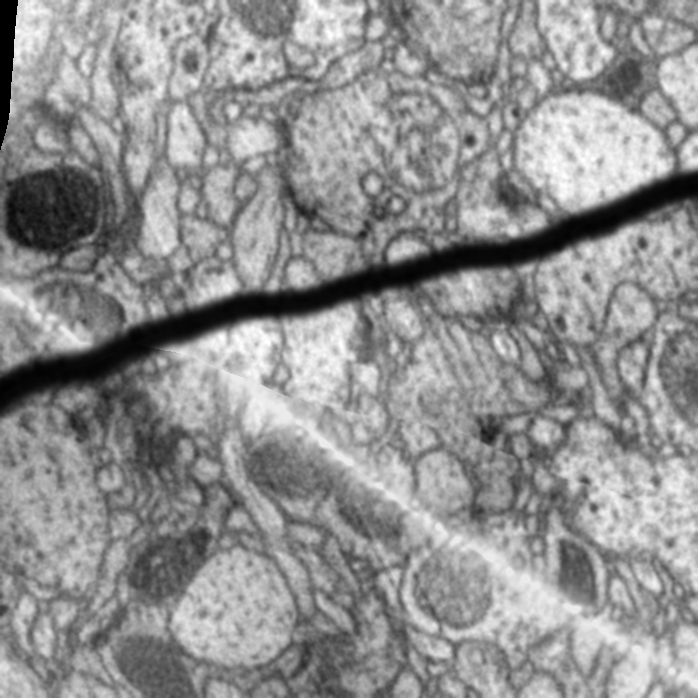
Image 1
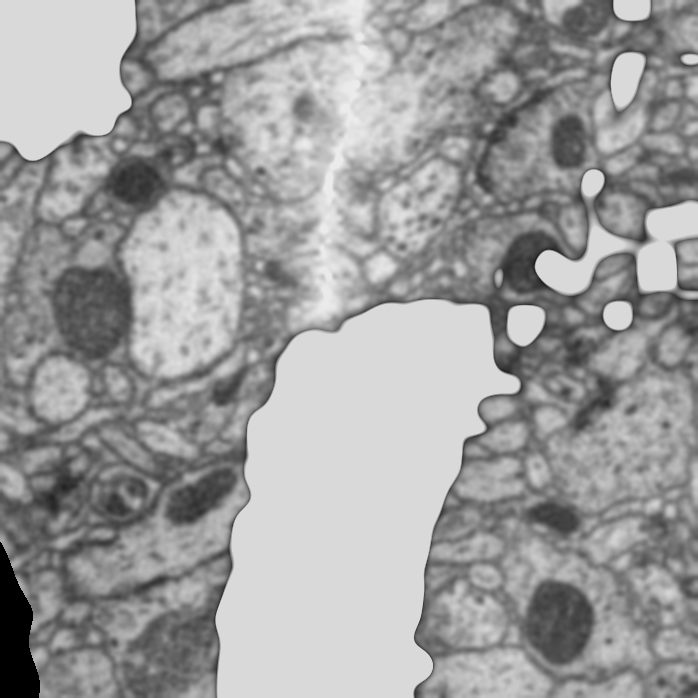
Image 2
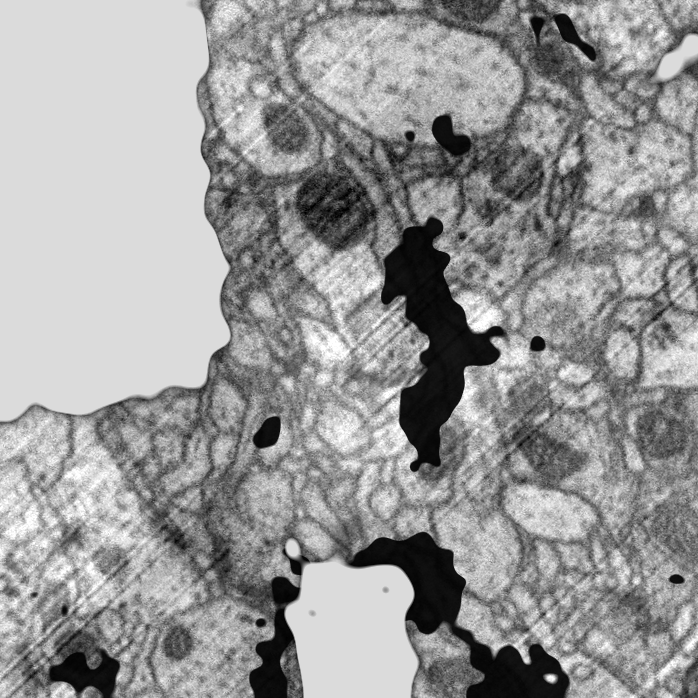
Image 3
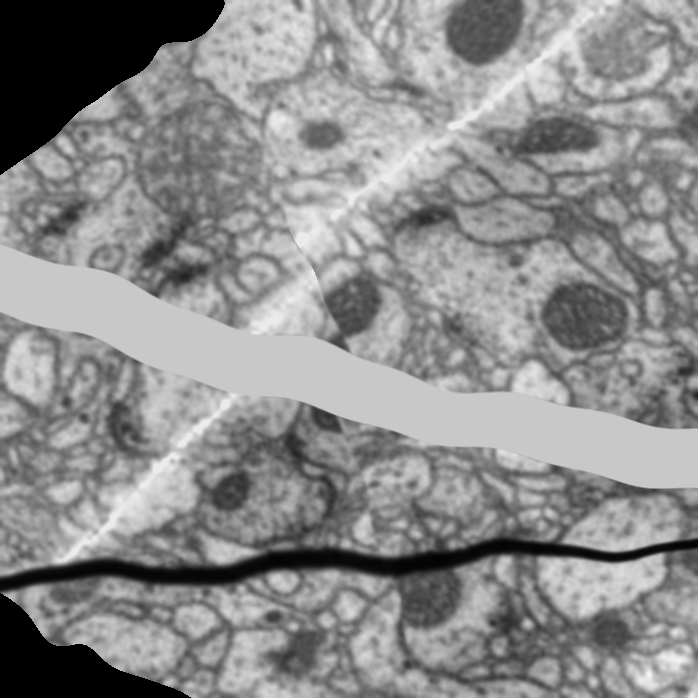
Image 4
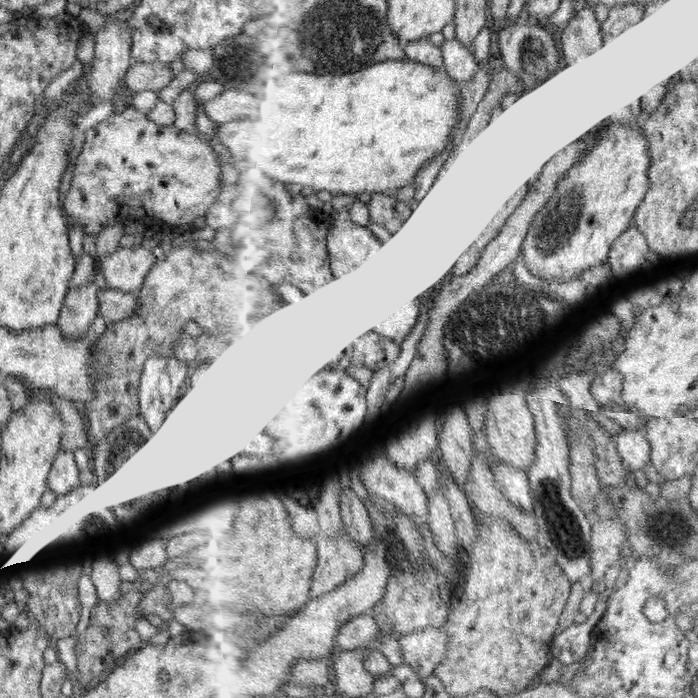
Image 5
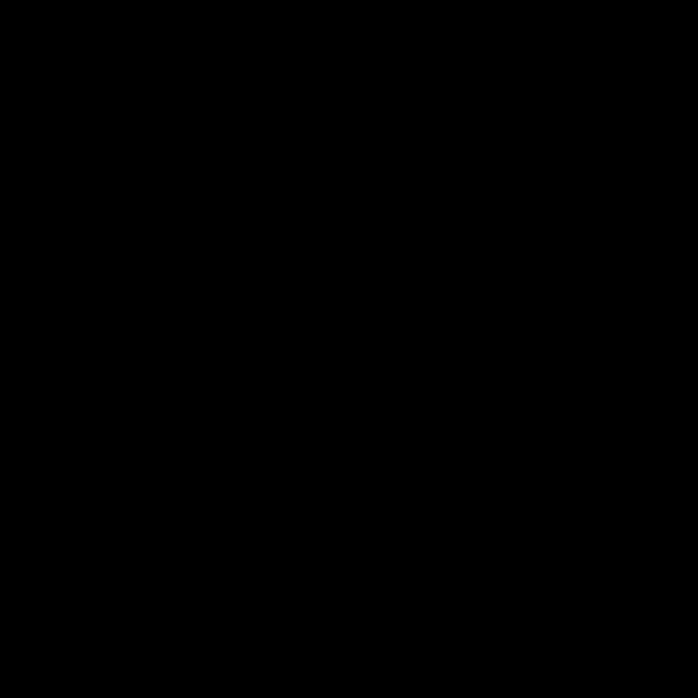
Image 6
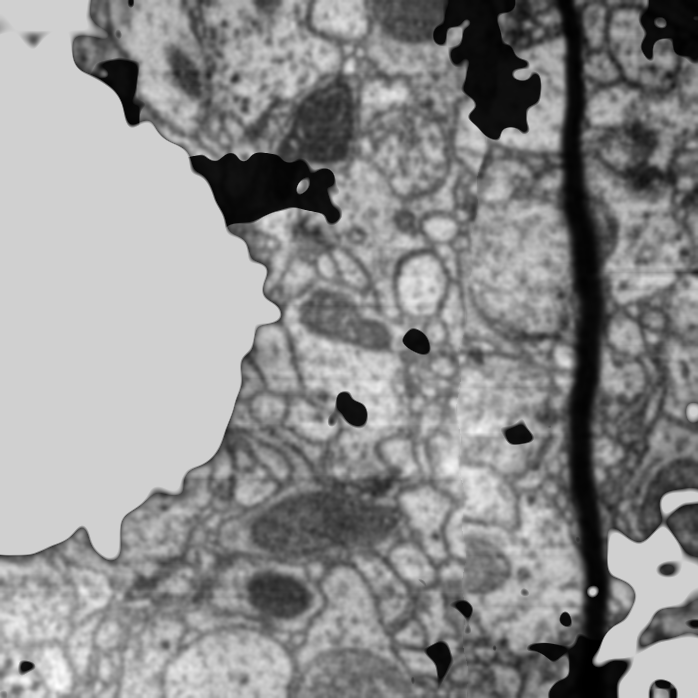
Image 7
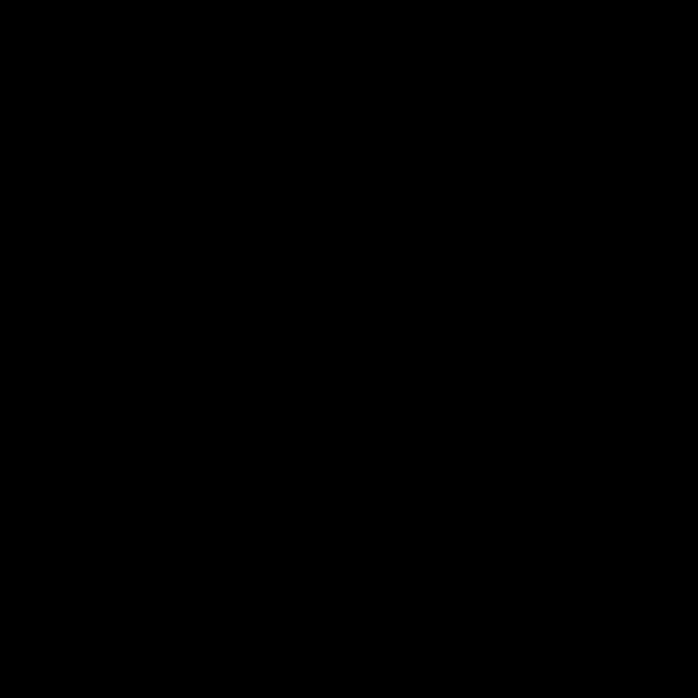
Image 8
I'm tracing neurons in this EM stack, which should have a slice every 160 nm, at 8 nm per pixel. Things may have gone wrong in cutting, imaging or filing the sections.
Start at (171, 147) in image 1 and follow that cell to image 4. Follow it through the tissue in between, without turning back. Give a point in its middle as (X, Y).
(649, 243)

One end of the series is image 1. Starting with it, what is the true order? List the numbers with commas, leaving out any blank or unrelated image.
1, 7, 4, 2, 5, 3

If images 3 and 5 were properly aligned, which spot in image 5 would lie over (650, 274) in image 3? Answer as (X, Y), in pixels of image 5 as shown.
(125, 267)

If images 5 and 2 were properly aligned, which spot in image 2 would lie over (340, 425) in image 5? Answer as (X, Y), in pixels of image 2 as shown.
(425, 237)

